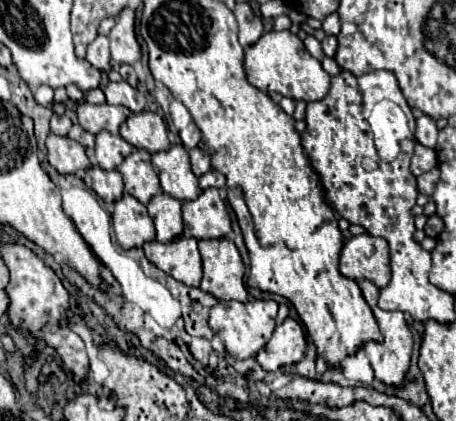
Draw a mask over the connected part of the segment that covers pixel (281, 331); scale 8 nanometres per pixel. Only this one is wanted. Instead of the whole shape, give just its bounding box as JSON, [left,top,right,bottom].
[256,318,306,370]

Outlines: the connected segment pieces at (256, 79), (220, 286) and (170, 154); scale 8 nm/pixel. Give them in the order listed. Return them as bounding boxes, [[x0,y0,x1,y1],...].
[[244,30,330,102],[198,238,248,302],[152,144,200,202]]

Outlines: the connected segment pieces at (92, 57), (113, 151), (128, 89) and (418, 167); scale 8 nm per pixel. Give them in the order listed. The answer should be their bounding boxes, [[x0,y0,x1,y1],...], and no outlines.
[[86,36,110,72],[94,130,134,170],[104,82,146,112],[410,142,438,176]]

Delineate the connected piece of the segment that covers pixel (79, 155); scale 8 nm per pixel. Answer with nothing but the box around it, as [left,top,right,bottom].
[46,134,90,172]

